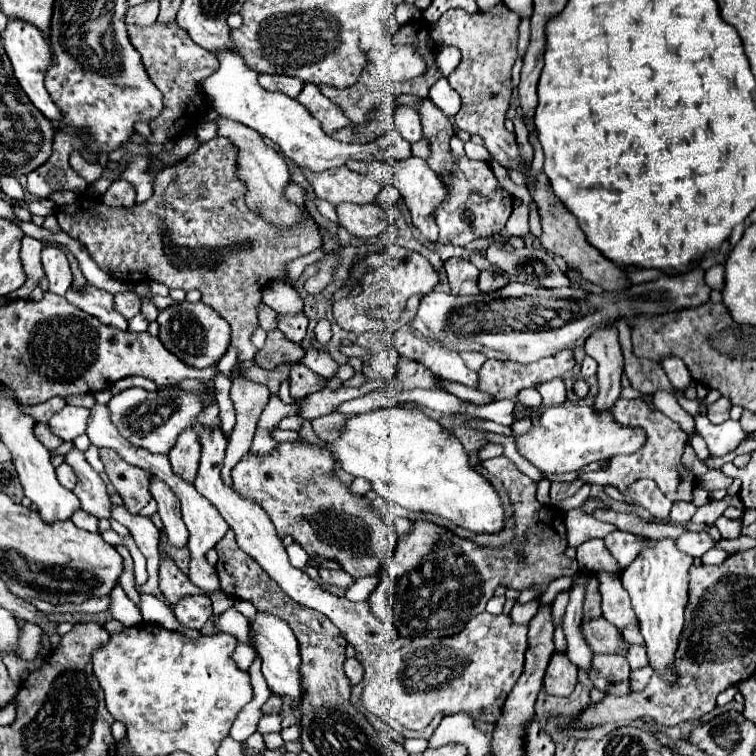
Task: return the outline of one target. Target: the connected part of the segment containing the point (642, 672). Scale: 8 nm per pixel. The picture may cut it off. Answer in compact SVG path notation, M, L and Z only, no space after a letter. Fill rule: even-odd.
M643 667L643 669L633 669L631 671L631 691L643 691L647 687L651 679L651 669Z

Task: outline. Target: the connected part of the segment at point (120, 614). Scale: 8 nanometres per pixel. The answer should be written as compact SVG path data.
M117 585L111 591L111 607L109 607L109 611L111 611L111 615L117 621L125 623L127 627L133 627L133 625L137 625L137 623L143 621L137 605L133 601L129 601L129 597L125 595L125 591L123 591L121 585Z

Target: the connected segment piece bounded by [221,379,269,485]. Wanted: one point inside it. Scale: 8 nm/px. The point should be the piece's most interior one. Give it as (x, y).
(249, 398)

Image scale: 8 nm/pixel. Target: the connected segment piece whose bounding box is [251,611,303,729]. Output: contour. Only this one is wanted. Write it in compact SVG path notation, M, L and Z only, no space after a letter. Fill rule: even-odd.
M259 611L257 619L251 621L251 629L255 631L255 647L257 647L257 653L263 659L263 675L267 679L267 685L275 695L291 699L291 711L293 711L293 717L295 717L295 725L301 729L303 689L301 689L301 673L299 673L299 665L301 665L299 643L295 639L293 631L289 629L289 625L281 619L277 619L275 615L269 615L269 613Z

